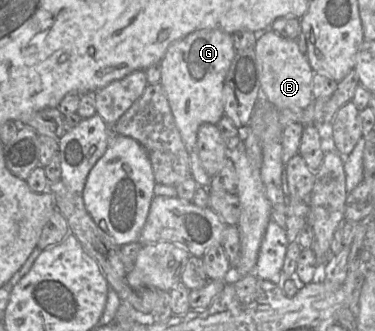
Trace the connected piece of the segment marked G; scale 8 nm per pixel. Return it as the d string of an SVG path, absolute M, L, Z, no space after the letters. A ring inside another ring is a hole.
M199 30L171 43L161 60L161 82L189 154L191 173L199 186L210 188L211 178L201 165L197 133L204 123L217 124L225 115L224 79L236 54L232 35L221 30Z

